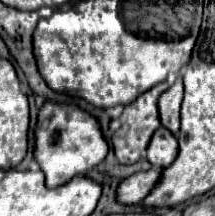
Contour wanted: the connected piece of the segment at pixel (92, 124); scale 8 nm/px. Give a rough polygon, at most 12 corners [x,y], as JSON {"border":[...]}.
{"border":[[45,102],[33,158],[47,188],[103,162],[99,122]]}

